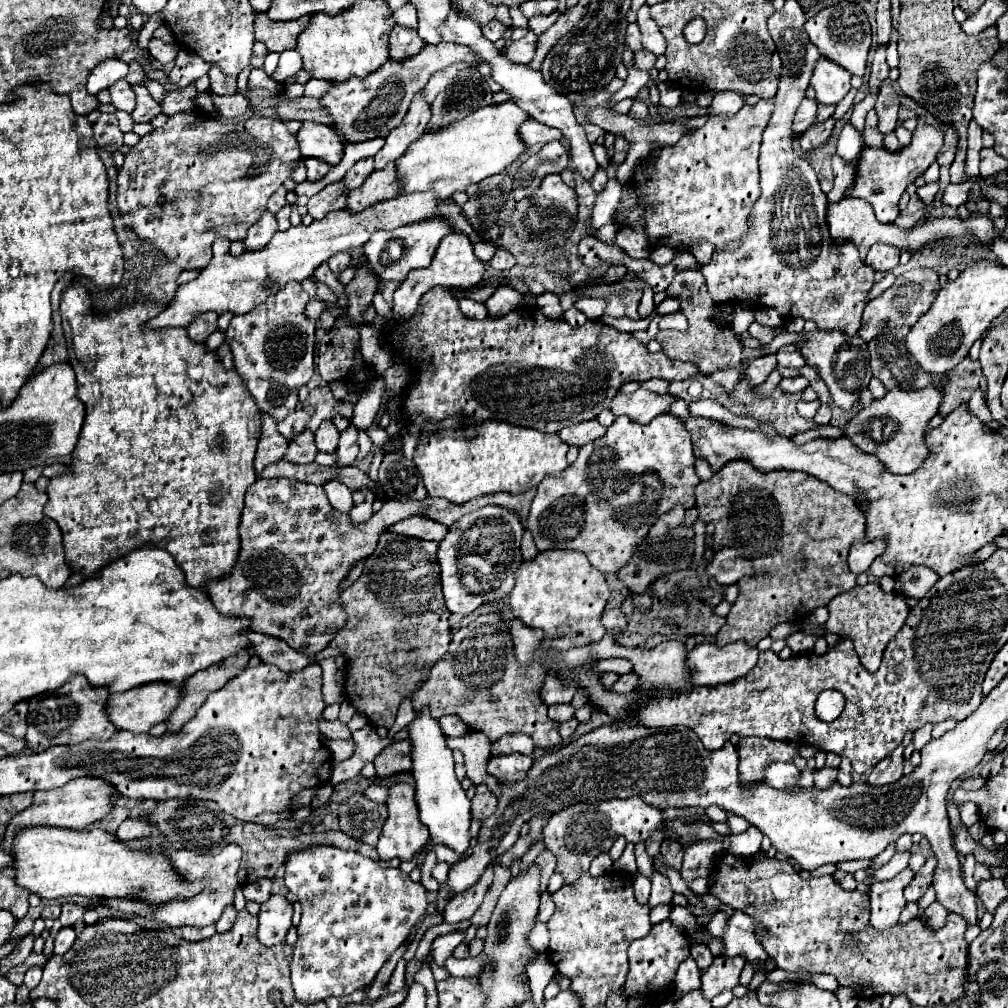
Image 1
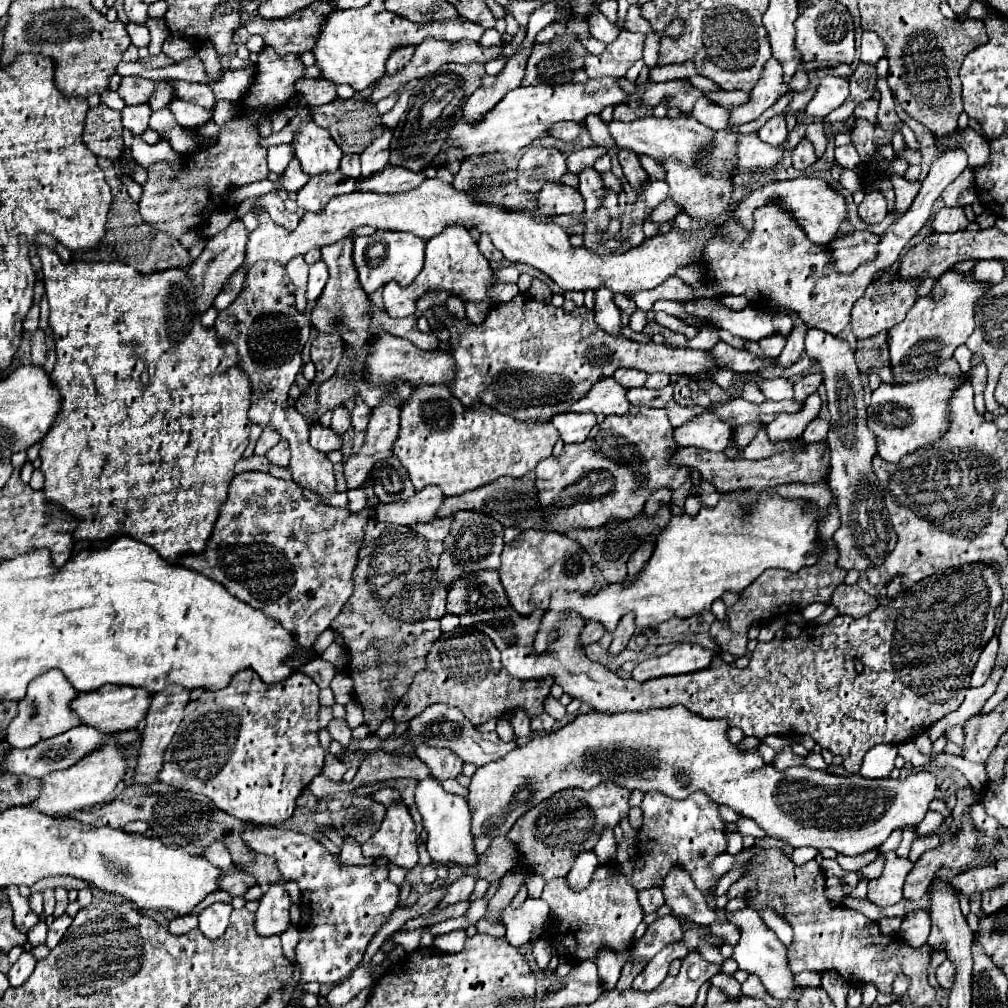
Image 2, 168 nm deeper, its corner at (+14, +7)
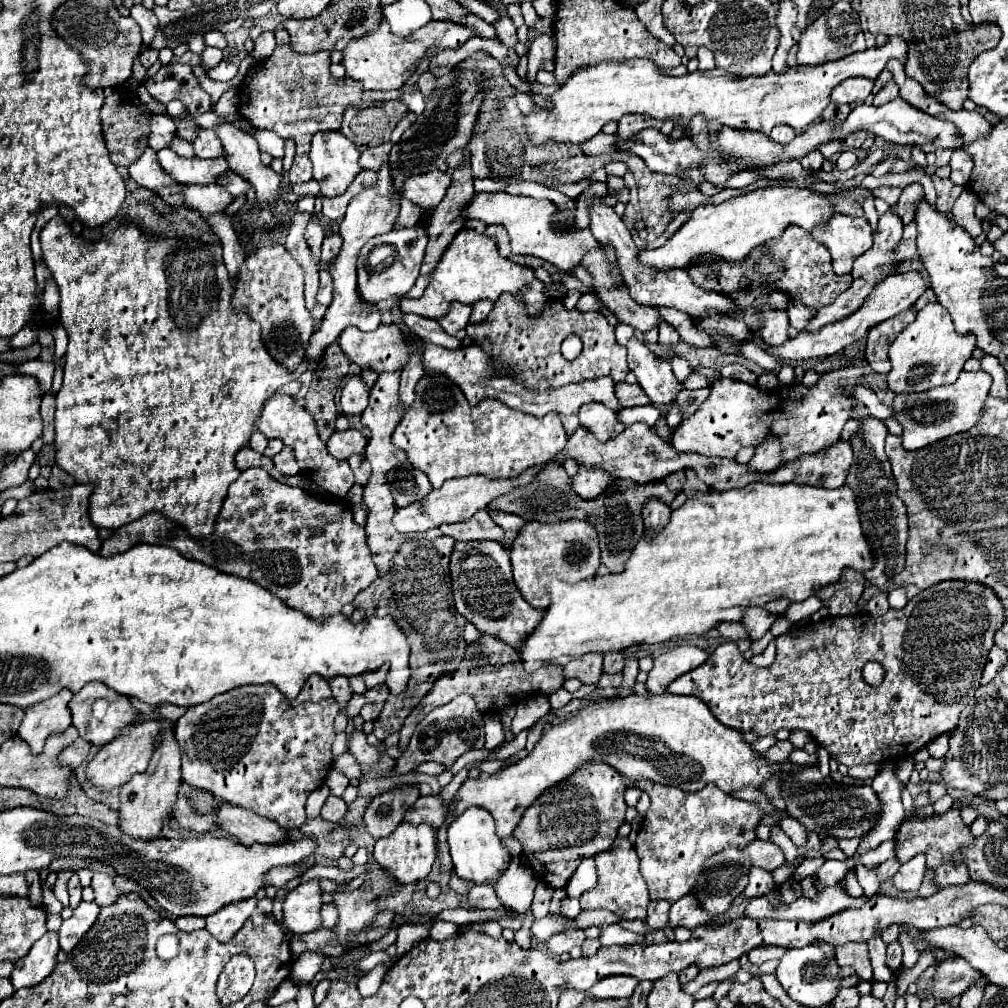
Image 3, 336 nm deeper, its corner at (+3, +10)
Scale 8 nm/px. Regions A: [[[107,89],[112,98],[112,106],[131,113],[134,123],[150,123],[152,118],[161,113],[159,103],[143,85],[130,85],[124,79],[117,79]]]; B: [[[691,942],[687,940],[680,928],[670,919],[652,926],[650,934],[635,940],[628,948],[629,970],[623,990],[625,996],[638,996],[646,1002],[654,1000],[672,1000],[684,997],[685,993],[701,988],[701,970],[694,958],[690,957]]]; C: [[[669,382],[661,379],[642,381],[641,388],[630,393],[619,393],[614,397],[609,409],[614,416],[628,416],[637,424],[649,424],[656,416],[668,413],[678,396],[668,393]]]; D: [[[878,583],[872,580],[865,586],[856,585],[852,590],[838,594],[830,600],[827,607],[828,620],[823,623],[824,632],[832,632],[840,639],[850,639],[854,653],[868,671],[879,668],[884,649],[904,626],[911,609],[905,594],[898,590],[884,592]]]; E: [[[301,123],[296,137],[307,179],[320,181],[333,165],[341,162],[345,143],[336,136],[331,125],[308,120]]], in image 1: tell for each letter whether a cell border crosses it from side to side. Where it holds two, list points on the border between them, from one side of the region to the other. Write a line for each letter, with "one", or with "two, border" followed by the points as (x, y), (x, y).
A: two, border (131, 85), (130, 87), (135, 98), (135, 106), (131, 113)
B: two, border (689, 957), (686, 957), (676, 969), (674, 993), (677, 996)
C: two, border (641, 388), (644, 387), (656, 393), (667, 393)
D: one
E: two, border (302, 158), (304, 156), (318, 157), (332, 165)

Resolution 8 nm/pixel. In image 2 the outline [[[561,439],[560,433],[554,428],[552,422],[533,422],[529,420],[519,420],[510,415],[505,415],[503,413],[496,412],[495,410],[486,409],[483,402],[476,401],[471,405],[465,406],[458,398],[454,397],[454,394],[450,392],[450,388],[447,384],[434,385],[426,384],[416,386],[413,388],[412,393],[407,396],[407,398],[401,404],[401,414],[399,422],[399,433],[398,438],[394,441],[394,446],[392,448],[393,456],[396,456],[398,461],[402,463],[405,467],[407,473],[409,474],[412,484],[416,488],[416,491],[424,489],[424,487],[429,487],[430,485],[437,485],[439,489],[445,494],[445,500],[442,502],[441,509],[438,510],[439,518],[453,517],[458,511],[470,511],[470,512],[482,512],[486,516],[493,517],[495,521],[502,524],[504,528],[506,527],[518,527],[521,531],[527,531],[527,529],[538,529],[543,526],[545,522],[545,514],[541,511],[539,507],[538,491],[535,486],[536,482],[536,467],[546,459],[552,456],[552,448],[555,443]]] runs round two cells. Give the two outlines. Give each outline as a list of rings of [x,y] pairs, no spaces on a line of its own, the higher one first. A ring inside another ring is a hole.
[[[447,384],[416,386],[401,404],[398,438],[392,448],[393,456],[405,467],[416,491],[437,485],[447,497],[453,497],[488,485],[503,476],[523,477],[537,465],[552,456],[552,448],[561,439],[552,422],[519,420],[510,415],[486,409],[483,402],[476,401],[465,406],[450,392]]]
[[[536,470],[529,471],[523,477],[503,476],[491,481],[488,485],[478,487],[472,491],[455,495],[445,496],[441,509],[438,510],[439,518],[453,517],[458,511],[482,512],[486,516],[493,517],[495,521],[506,527],[518,527],[521,531],[538,529],[545,522],[545,514],[539,507],[538,491],[535,486]]]

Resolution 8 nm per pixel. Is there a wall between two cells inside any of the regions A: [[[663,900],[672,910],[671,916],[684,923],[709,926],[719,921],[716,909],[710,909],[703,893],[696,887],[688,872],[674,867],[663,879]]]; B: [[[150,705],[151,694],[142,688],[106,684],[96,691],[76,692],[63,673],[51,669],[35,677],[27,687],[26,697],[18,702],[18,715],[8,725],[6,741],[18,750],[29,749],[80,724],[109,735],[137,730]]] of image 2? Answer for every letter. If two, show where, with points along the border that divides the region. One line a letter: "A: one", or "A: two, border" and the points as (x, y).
A: one
B: two, border (77, 692), (69, 702), (69, 708), (81, 723)

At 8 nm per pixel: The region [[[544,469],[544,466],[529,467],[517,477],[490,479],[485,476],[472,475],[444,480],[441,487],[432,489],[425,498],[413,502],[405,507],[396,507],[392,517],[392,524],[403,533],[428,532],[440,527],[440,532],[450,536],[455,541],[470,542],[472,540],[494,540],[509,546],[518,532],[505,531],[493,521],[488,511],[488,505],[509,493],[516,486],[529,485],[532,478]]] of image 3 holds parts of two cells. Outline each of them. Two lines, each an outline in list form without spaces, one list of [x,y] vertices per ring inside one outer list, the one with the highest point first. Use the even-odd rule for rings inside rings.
[[[544,466],[529,467],[517,477],[490,479],[485,476],[472,475],[444,480],[441,487],[432,489],[425,498],[413,502],[405,507],[396,507],[392,517],[392,524],[403,533],[428,532],[433,528],[441,527],[445,523],[461,522],[470,519],[478,510],[488,509],[492,501],[509,493],[516,486],[529,485],[532,478],[544,469]]]
[[[488,509],[478,510],[470,519],[455,523],[445,523],[440,532],[455,541],[470,542],[472,540],[494,540],[509,546],[518,532],[505,531],[493,521]]]

